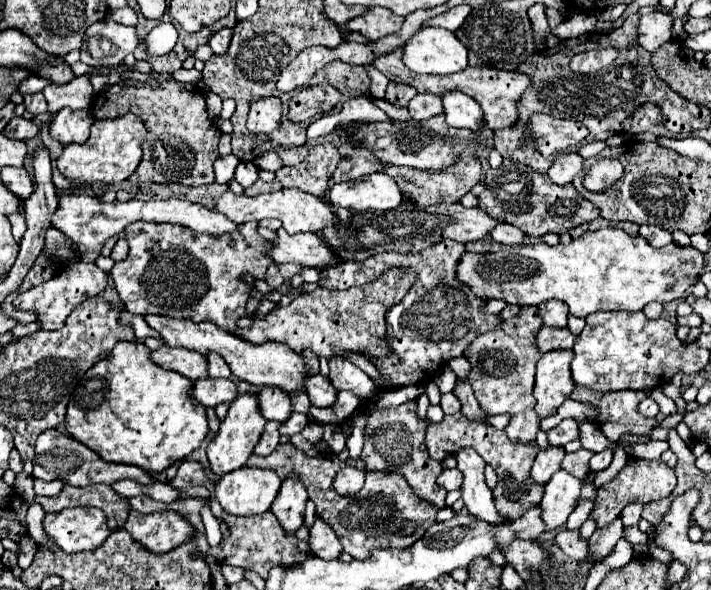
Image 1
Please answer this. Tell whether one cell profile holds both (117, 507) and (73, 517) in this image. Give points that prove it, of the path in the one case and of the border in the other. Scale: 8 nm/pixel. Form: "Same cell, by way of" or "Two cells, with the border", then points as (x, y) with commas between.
Two cells, with the border (46, 513), (57, 513), (67, 508), (97, 507), (100, 508), (107, 515), (108, 525), (110, 525), (110, 527), (114, 530)

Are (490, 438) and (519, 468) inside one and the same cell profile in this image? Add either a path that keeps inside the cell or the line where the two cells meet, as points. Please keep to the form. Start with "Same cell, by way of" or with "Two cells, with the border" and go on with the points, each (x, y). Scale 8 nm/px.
Same cell, by way of (498, 442)

